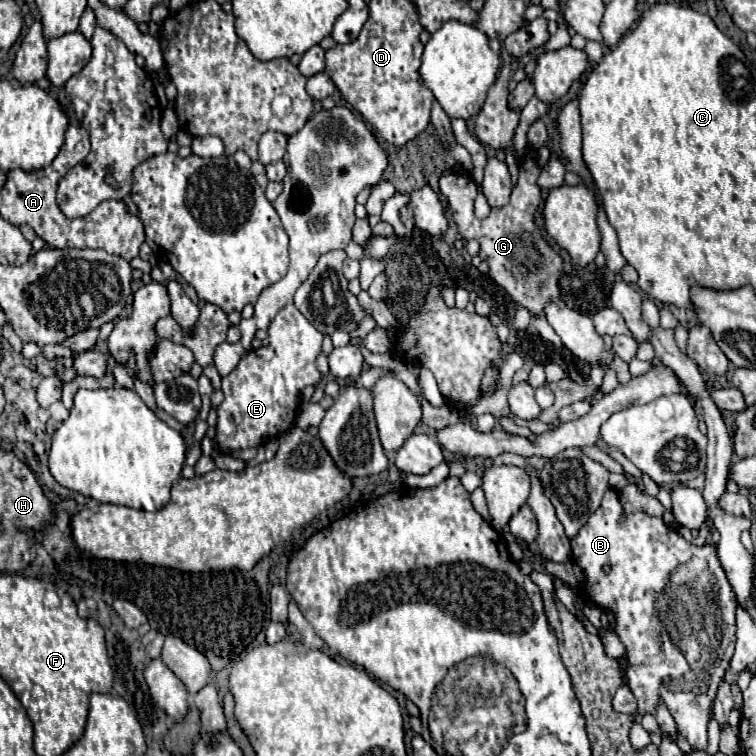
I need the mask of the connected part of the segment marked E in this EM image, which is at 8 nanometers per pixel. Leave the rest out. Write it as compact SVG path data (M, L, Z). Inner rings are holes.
M290 303L278 311L268 327L268 347L252 349L240 359L234 371L222 377L224 401L217 408L216 443L223 452L240 451L246 447L260 447L260 443L272 439L278 433L288 431L296 423L300 391L306 385L318 385L322 373L316 367L316 357L322 353L324 335Z

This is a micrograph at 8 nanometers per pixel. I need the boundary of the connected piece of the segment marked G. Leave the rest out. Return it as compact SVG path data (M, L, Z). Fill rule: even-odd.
M528 153L520 161L520 177L518 185L512 189L510 203L502 209L492 209L486 219L478 219L474 215L478 187L470 175L450 173L440 177L440 195L448 203L448 213L456 223L458 233L464 239L476 239L480 243L480 259L488 263L490 277L510 293L516 305L526 307L532 315L544 313L540 311L540 307L544 307L544 299L558 299L558 281L562 275L562 257L544 239L544 231L540 231L534 223L534 213L540 205L540 187L536 183L538 175L540 167L536 165L534 153Z

